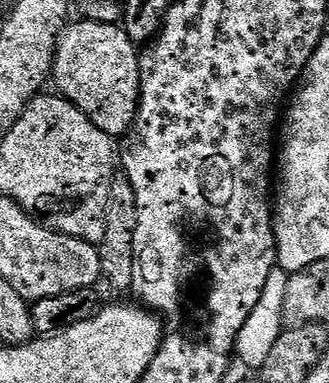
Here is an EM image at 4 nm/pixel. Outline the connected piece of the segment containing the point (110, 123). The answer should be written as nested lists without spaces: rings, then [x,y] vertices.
[[[78,22],[59,36],[53,83],[59,86],[58,94],[81,109],[97,129],[112,137],[126,136],[139,113],[140,48],[119,23]]]

